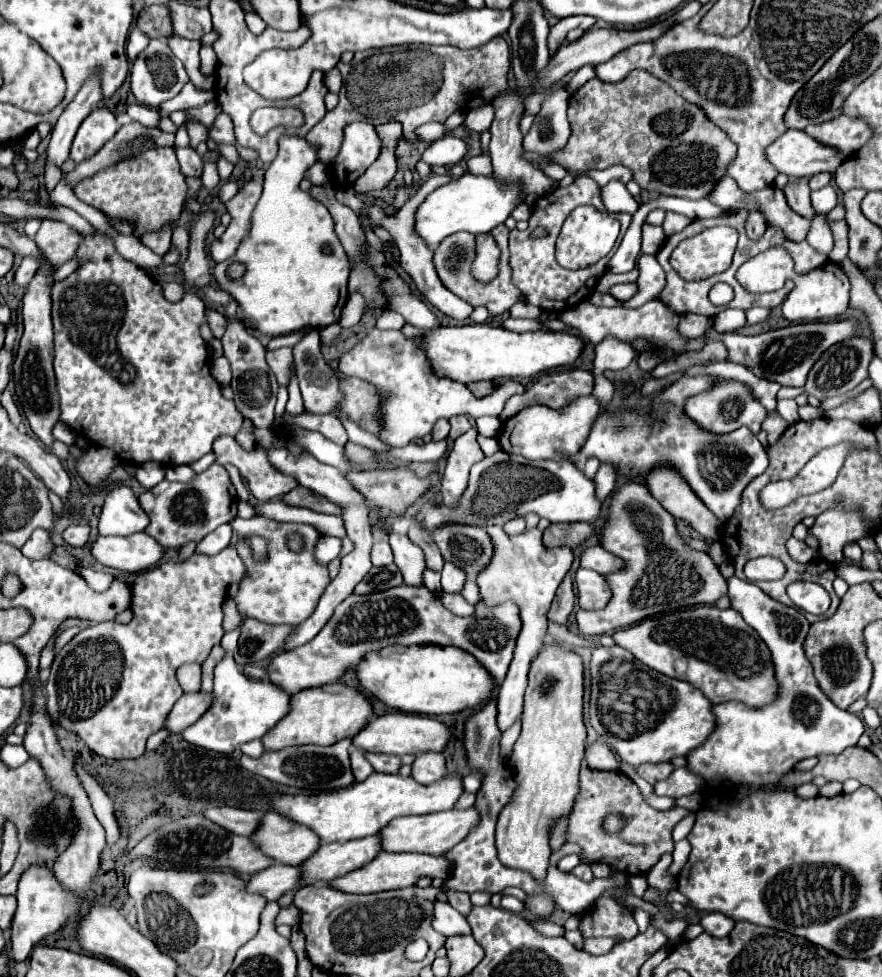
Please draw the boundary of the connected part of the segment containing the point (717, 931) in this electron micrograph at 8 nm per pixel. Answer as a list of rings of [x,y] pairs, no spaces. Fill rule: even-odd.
[[[709,912],[709,914],[705,914],[705,916],[701,918],[701,926],[705,928],[707,934],[723,938],[723,936],[727,936],[727,934],[733,930],[735,920],[727,918],[727,916],[721,914],[721,912]]]

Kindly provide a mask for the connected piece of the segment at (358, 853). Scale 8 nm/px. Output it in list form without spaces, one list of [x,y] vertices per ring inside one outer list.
[[[381,836],[323,844],[317,856],[311,856],[311,860],[303,864],[303,868],[307,868],[307,876],[315,876],[315,880],[329,882],[369,864],[383,850],[381,844]]]

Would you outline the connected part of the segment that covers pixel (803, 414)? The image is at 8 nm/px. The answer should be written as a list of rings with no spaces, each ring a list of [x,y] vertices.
[[[809,404],[800,406],[798,408],[798,414],[800,419],[804,421],[814,420],[824,416],[824,413],[818,407],[813,407]]]

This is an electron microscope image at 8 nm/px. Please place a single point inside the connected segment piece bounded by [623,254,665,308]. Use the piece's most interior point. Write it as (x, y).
(651, 281)

